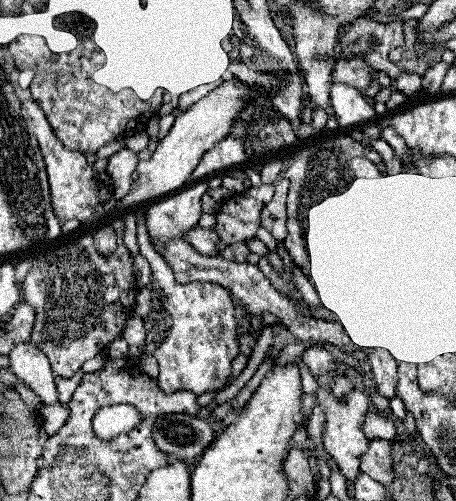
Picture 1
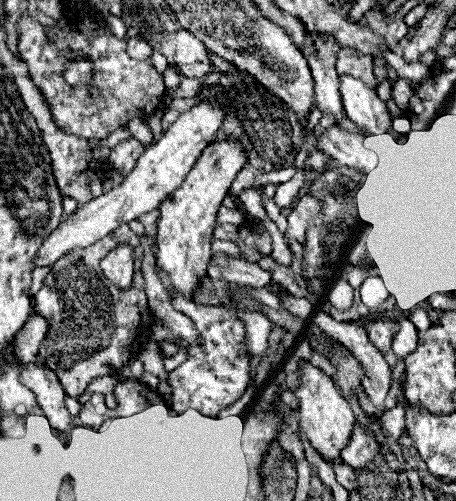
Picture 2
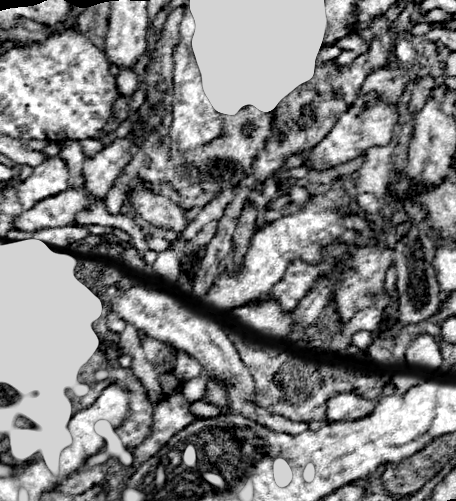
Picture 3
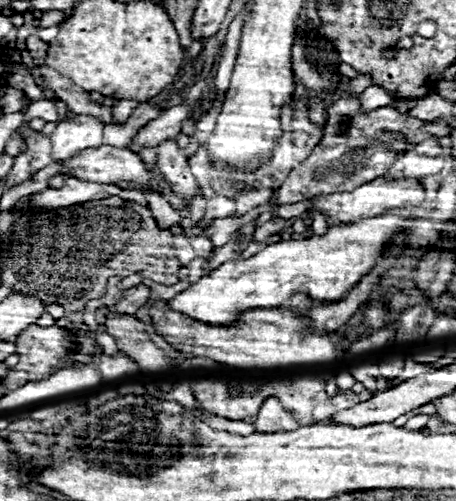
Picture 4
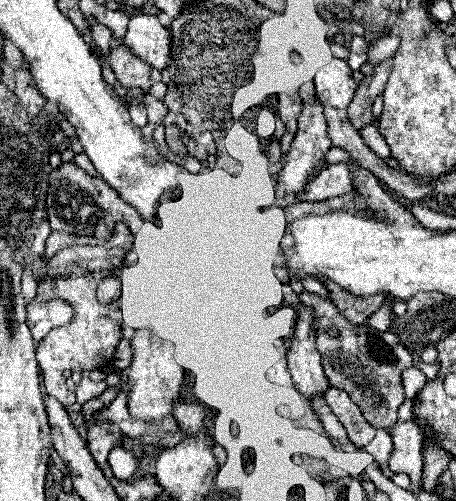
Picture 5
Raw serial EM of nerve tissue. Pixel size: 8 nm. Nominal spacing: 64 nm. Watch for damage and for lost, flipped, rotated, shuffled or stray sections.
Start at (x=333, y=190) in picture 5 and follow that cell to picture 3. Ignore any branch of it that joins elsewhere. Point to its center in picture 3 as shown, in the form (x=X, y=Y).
(x=160, y=209)

